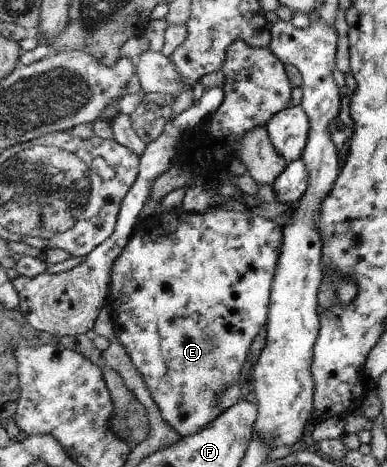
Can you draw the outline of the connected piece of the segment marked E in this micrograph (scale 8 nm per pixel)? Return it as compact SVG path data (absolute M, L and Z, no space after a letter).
M180 206L139 221L129 243L115 259L107 303L117 324L114 336L125 346L161 417L182 438L207 428L224 411L217 407L220 394L238 383L255 335L268 324L269 293L271 283L275 283L283 239L281 225L248 209L189 213Z

